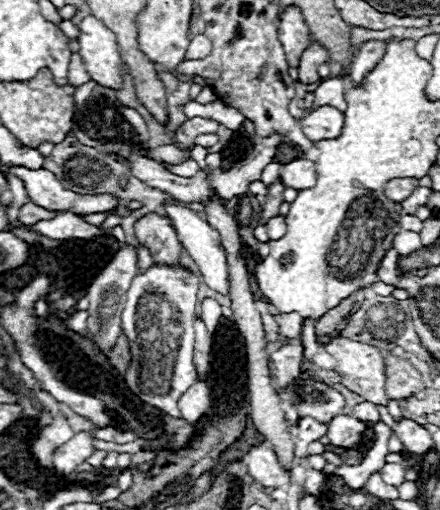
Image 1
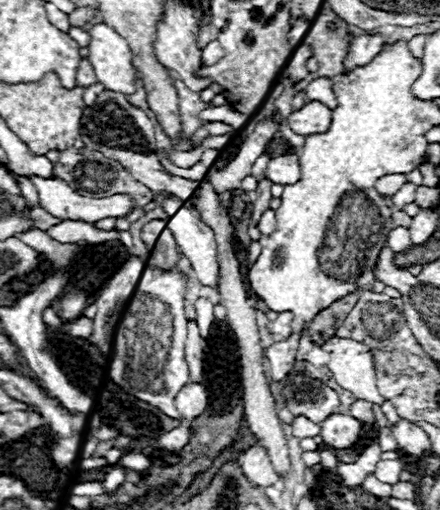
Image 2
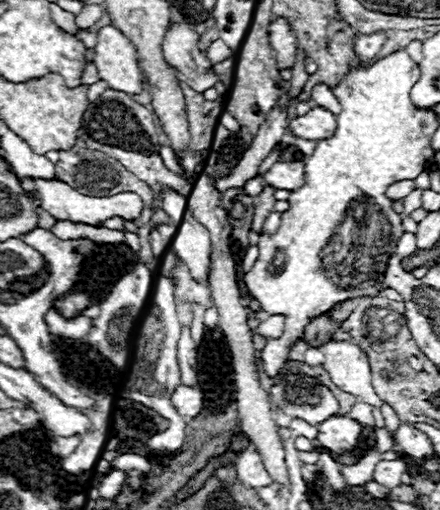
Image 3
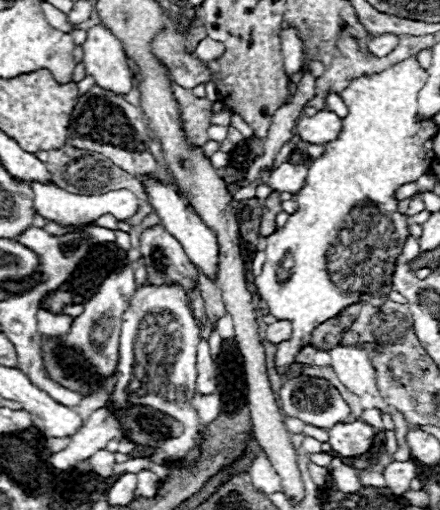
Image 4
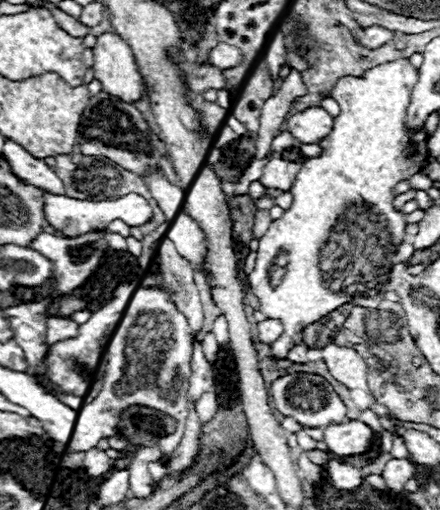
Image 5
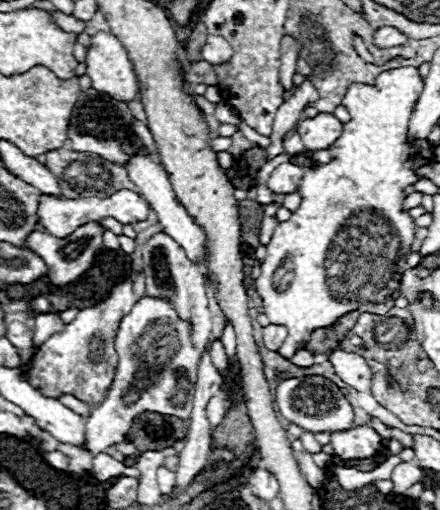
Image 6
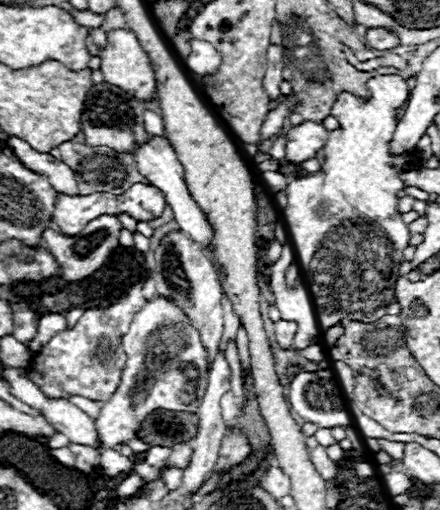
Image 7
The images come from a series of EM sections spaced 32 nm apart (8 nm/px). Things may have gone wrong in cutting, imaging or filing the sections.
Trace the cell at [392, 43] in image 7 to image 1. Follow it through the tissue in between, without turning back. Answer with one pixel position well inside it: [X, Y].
[372, 52]

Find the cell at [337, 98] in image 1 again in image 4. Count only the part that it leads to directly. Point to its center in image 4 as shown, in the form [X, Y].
[336, 105]

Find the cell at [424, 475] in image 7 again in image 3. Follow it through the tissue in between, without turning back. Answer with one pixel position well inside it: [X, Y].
[413, 443]

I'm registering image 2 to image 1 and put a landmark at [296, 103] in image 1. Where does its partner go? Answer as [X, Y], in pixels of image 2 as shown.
[284, 97]

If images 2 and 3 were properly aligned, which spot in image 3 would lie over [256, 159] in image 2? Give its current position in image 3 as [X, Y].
[259, 162]

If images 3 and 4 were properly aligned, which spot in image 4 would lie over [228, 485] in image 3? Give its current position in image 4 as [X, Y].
[240, 488]

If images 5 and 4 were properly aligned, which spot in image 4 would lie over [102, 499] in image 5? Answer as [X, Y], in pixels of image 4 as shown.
[109, 503]

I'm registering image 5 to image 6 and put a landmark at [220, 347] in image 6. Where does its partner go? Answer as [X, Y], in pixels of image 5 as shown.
[214, 344]

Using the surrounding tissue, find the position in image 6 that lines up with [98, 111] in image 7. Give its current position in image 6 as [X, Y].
[85, 117]

